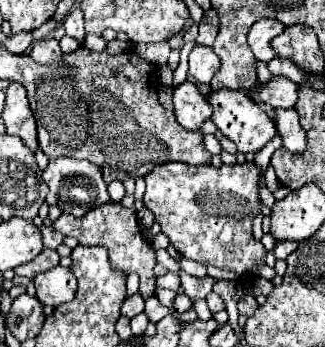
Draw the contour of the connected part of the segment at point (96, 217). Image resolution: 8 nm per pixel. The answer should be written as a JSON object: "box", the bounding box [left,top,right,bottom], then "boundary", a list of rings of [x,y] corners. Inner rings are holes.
{"box":[53,203,155,299],"boundary":[[[107,203],[101,207],[91,209],[85,217],[73,217],[73,215],[61,215],[57,221],[53,221],[53,227],[61,231],[63,235],[75,237],[83,245],[103,245],[109,251],[109,263],[117,271],[123,273],[137,273],[139,275],[139,293],[143,299],[151,297],[155,293],[155,251],[151,243],[145,239],[143,229],[137,223],[137,211],[135,209],[125,209],[119,203]]]}

